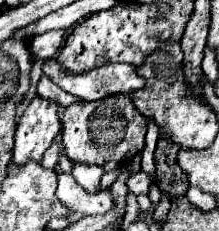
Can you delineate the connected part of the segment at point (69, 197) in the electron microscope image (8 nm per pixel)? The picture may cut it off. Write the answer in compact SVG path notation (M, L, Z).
M61 167L55 169L57 177L59 177L59 187L57 187L57 197L75 213L83 213L83 215L97 215L97 213L105 213L109 211L115 201L111 191L101 191L97 195L87 193L81 185L77 185L77 181L73 179L73 175L67 175L61 171Z

